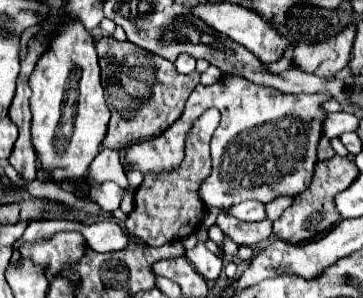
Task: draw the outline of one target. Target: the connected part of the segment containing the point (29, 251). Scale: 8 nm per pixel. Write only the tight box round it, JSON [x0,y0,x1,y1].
[19,232,85,282]

